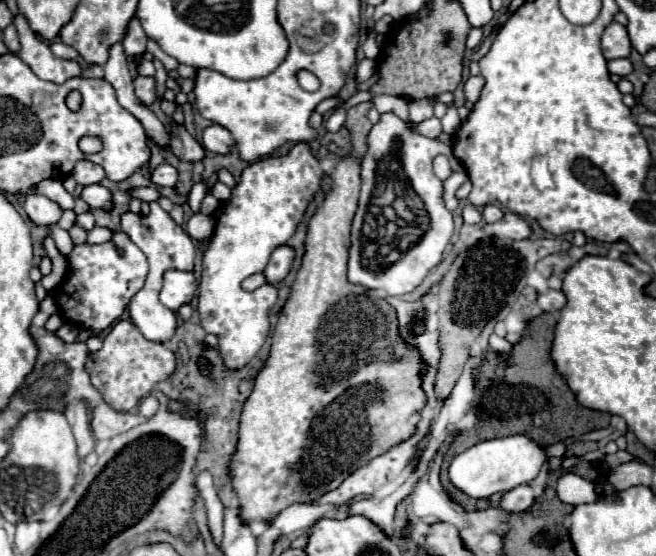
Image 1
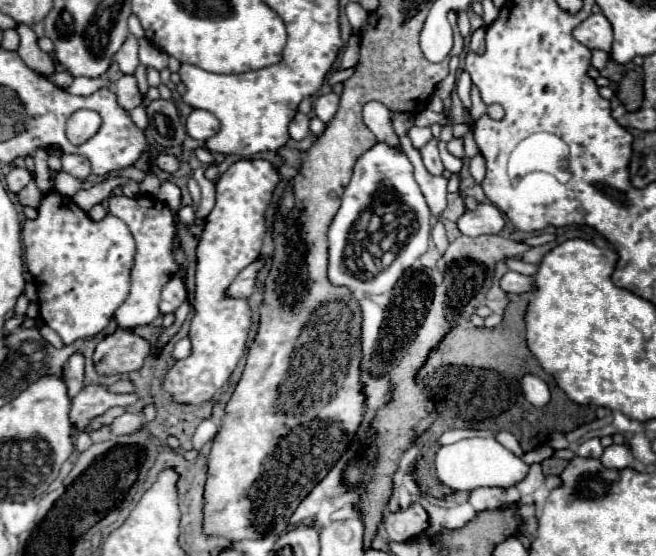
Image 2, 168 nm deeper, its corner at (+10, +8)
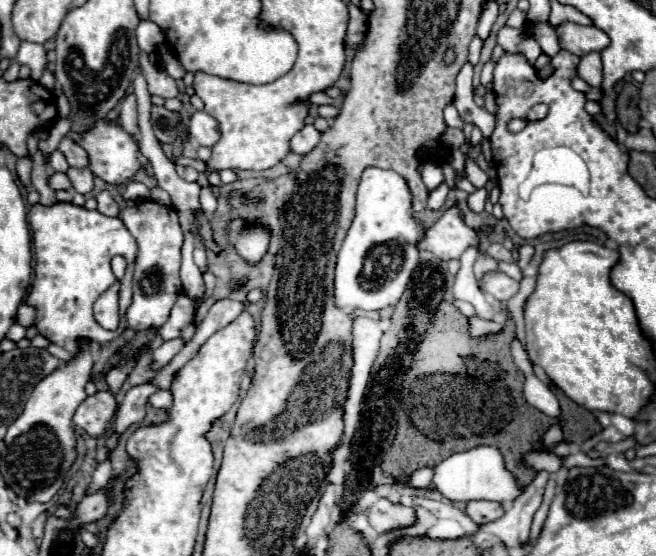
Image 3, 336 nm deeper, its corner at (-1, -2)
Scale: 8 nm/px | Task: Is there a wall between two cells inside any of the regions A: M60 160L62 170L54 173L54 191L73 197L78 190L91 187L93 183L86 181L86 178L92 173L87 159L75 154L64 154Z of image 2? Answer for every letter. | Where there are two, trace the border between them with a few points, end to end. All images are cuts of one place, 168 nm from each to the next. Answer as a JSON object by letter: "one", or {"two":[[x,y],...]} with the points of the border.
{"A":{"two":[[62,170],[74,176],[85,181]]}}

